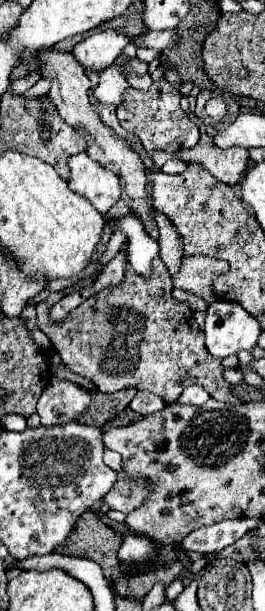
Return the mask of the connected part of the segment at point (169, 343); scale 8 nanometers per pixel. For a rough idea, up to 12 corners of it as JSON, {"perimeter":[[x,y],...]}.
{"perimeter":[[166,265],[38,327],[98,391],[241,405]]}

